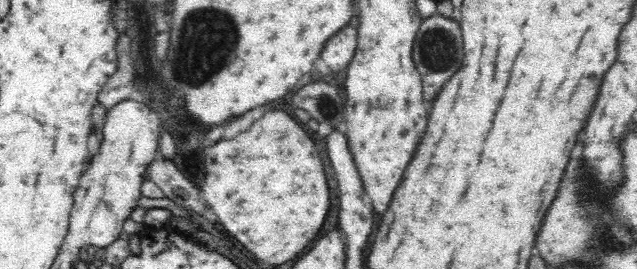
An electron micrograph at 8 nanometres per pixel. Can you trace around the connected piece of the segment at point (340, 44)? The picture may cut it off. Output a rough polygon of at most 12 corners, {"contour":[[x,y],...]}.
{"contour":[[346,28],[328,42],[322,60],[346,70],[356,54],[358,31]]}

